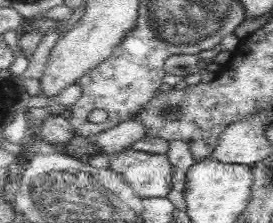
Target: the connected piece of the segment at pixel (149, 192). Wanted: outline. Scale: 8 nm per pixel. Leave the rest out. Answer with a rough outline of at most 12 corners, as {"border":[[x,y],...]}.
{"border":[[129,148],[109,166],[143,200],[173,190],[166,153]]}

